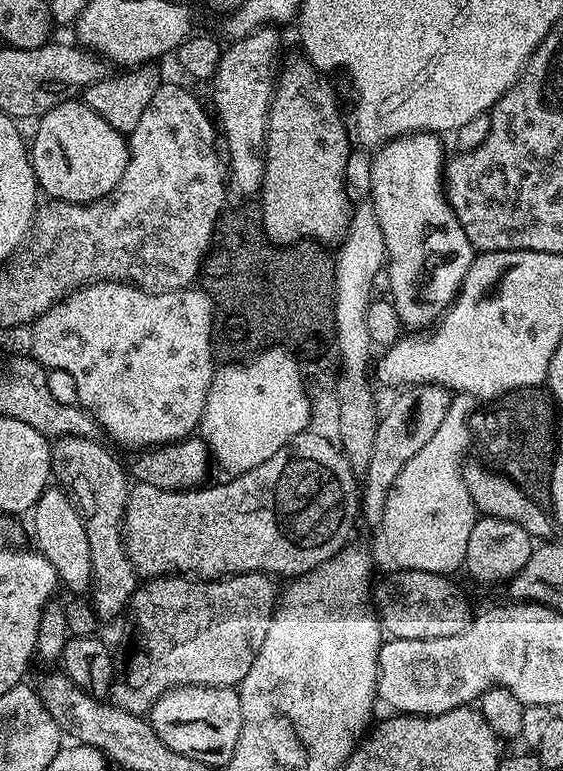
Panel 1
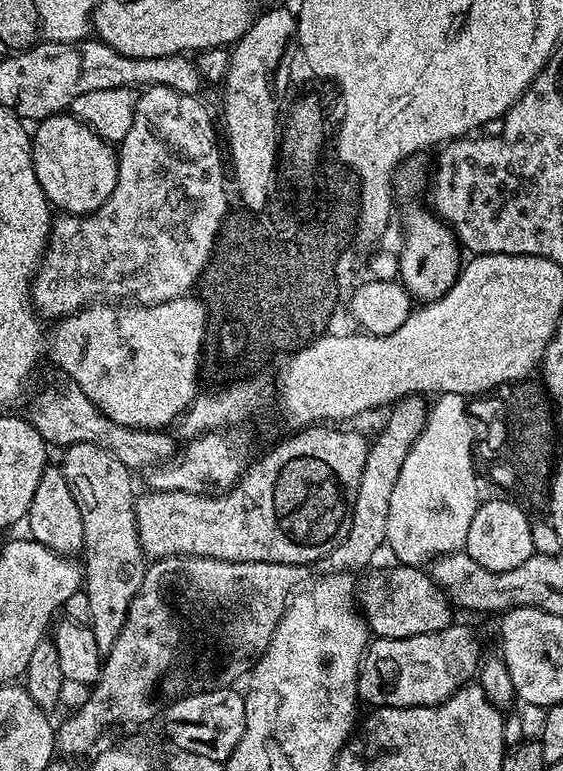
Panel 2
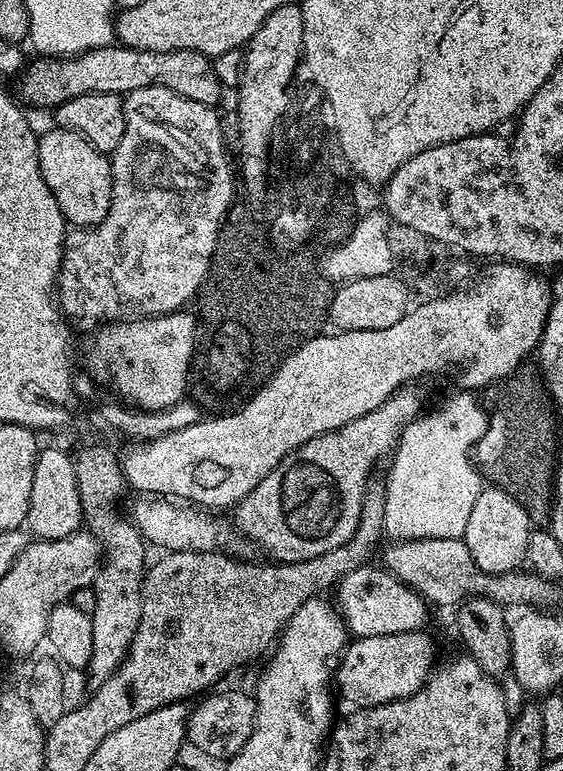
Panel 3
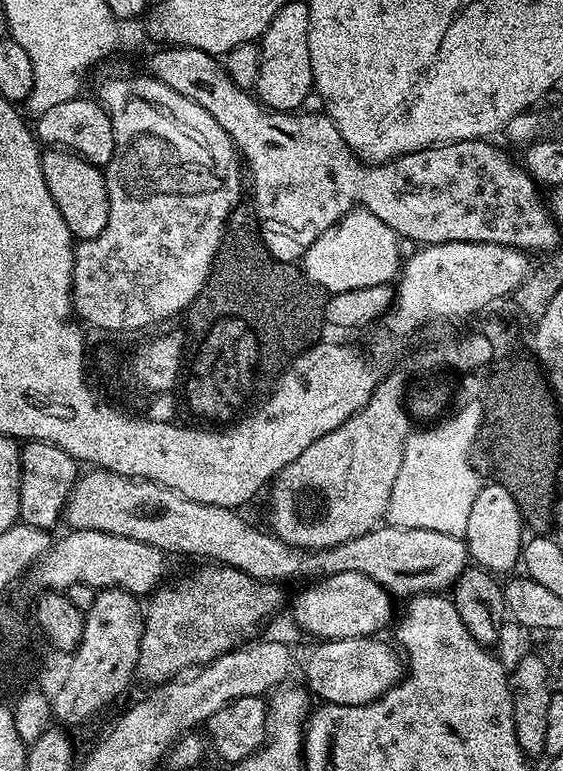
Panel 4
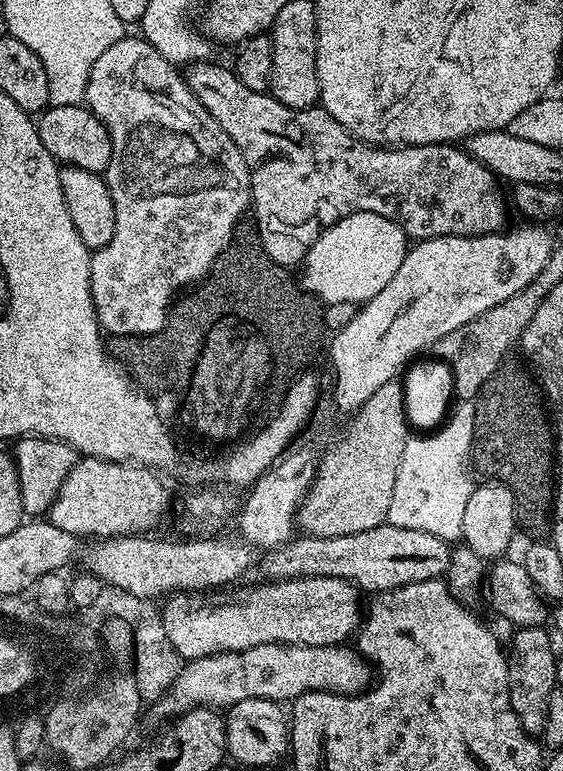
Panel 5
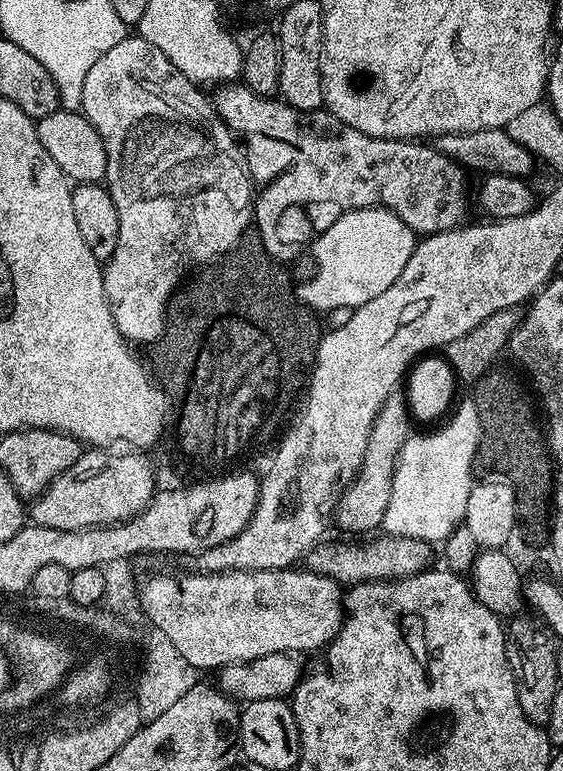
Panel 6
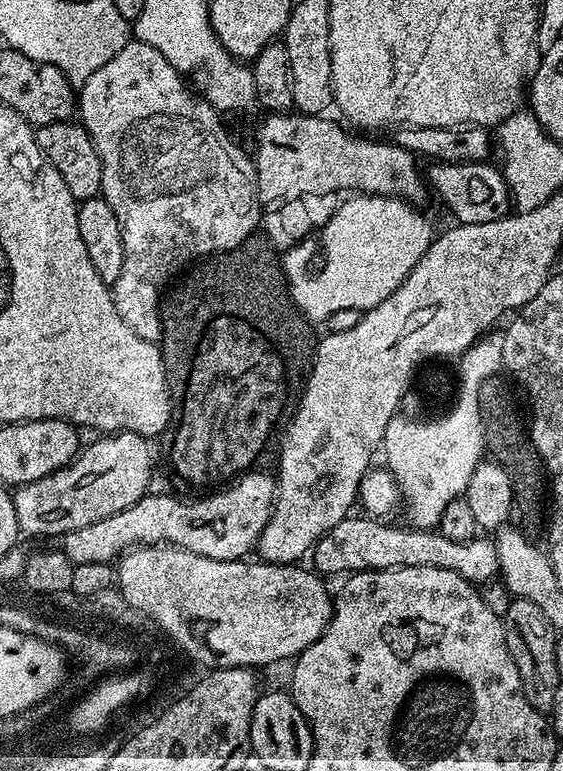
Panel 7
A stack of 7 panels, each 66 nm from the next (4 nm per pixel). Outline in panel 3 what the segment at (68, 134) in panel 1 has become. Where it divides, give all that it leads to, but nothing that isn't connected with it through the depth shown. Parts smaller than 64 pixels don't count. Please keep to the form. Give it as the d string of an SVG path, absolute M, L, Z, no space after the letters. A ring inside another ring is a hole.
M53 127L38 140L38 162L42 178L58 202L65 221L77 228L94 228L106 218L112 197L112 161L77 132Z

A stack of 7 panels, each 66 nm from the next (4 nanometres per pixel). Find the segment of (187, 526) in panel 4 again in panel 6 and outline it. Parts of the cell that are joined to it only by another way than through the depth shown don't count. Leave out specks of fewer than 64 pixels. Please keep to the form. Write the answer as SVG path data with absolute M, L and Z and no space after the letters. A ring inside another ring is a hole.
M108 450L81 451L78 462L67 468L41 496L30 504L30 520L35 526L50 526L54 530L82 530L98 528L102 524L120 524L123 520L131 520L152 500L152 464L147 455L136 450L120 450L124 452L104 452ZM387 534L380 536L366 546L322 540L308 552L306 557L307 569L311 572L320 573L324 577L330 577L336 583L348 586L353 583L412 576L415 573L425 571L431 565L429 562L434 550L424 540Z

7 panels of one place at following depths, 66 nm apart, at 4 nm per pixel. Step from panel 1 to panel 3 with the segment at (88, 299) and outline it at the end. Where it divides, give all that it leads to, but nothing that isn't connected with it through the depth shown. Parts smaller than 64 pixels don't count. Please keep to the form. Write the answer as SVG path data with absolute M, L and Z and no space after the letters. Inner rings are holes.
M188 310L179 312L165 312L162 316L145 316L130 320L118 320L104 322L92 336L88 349L84 352L84 360L88 363L86 372L88 375L100 375L101 378L113 379L113 385L120 388L125 396L131 396L132 400L138 400L148 407L159 407L172 403L176 396L180 395L183 388L184 368L194 358L198 347L198 320Z

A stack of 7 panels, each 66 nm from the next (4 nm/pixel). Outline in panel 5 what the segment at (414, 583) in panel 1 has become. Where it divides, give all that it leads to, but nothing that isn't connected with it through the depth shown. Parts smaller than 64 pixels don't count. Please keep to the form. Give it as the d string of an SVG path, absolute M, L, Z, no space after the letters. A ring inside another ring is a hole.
M302 577L269 579L265 583L244 588L237 596L232 596L213 608L204 594L176 592L169 595L163 601L162 623L165 634L181 661L202 659L214 652L241 652L263 644L344 644L347 636L351 637L361 627L361 593L348 580Z

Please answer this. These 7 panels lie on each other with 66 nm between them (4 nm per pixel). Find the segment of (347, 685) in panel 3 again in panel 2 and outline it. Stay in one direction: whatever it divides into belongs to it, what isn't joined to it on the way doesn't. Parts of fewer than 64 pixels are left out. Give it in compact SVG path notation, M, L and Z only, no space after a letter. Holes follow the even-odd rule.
M453 622L447 628L431 632L430 634L414 634L406 638L376 638L369 643L368 647L364 650L364 656L360 659L360 673L358 674L358 682L356 683L356 691L359 699L364 700L373 709L378 708L413 708L414 706L424 706L426 704L441 704L446 698L450 698L456 693L459 688L463 688L465 684L469 683L477 675L478 660L476 664L476 655L480 652L480 644L476 641L476 636L464 624Z

